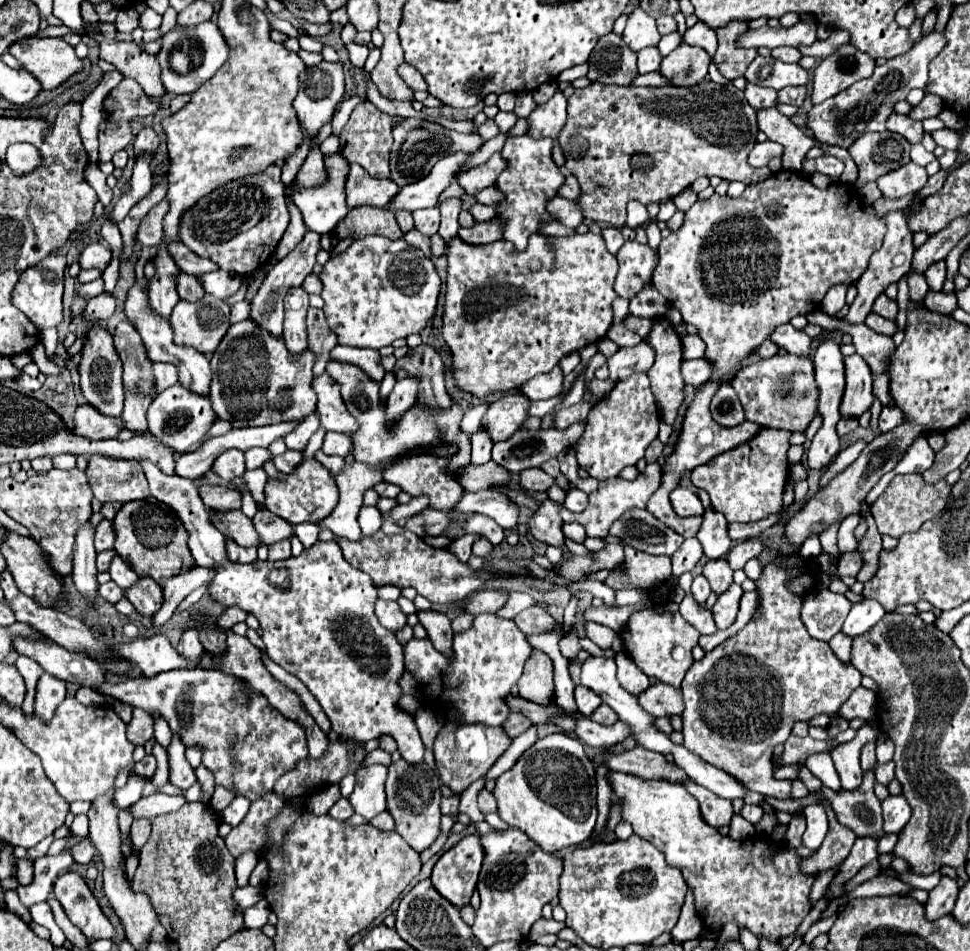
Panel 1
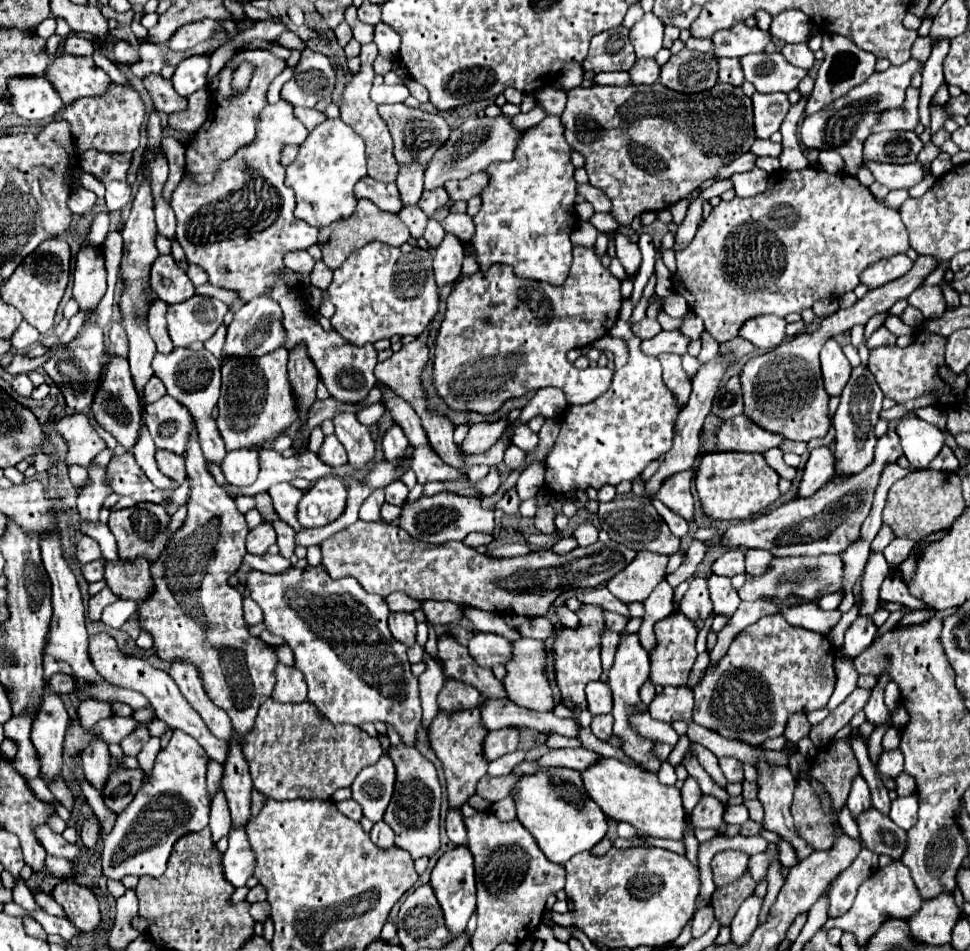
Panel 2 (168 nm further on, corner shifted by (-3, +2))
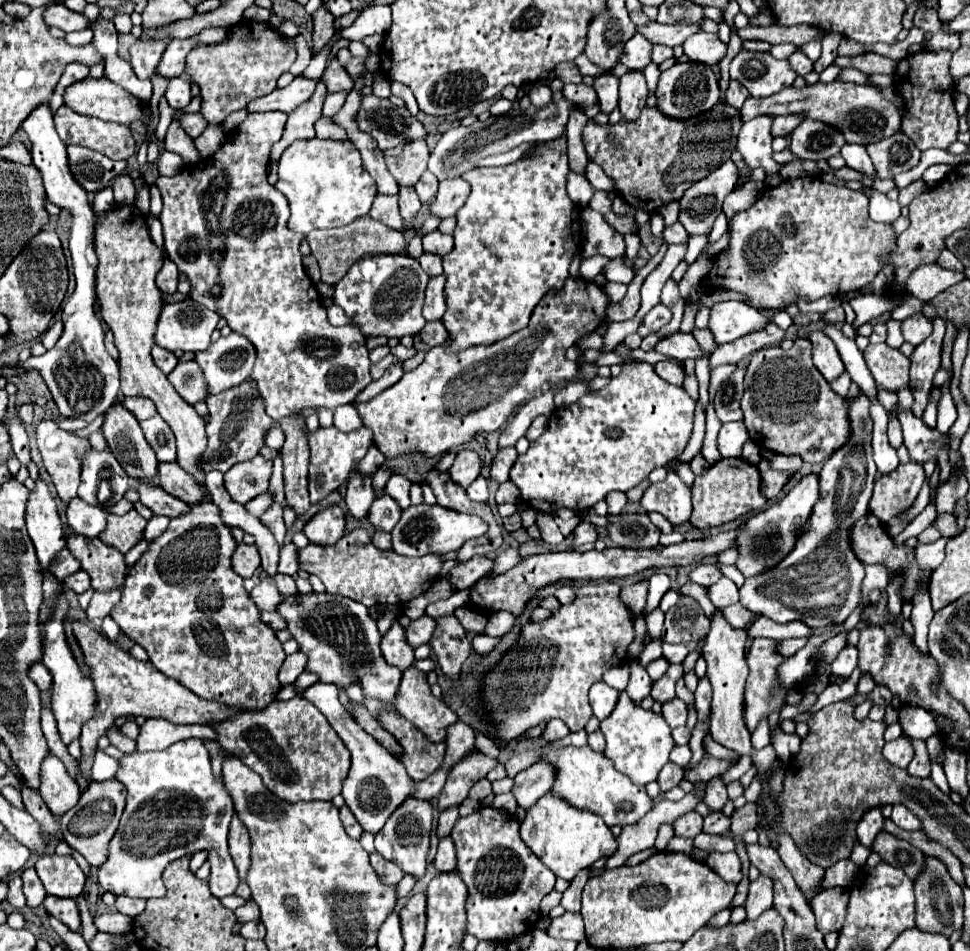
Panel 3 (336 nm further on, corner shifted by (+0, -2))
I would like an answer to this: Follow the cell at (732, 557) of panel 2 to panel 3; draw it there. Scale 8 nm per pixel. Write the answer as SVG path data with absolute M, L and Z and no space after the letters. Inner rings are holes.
M701 563L689 573L689 577L693 583L699 583L703 587L711 587L713 583L717 583L723 577L723 573L715 563Z

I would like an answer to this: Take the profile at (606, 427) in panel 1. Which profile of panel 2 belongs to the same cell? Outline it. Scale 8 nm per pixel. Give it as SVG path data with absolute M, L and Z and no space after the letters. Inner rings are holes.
M620 319L608 333L626 341L628 363L614 373L612 385L596 401L568 407L560 415L558 439L544 461L544 489L550 495L562 497L588 487L598 491L604 485L616 487L620 481L634 481L650 461L660 459L672 447L674 425L682 407L662 381L658 357L646 355L640 349L640 337Z

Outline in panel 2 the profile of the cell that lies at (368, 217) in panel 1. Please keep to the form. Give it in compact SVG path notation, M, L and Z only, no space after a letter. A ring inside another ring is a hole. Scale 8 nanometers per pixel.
M360 199L358 201L358 207L356 207L356 213L344 221L336 221L328 227L322 227L320 229L320 235L318 235L318 247L322 249L322 261L334 271L338 269L352 251L372 243L372 241L380 241L380 243L386 243L386 245L404 245L408 241L410 233L408 233L408 227L400 221L398 215L390 215L390 213L384 213L380 211L376 205L372 205L370 201L364 201Z

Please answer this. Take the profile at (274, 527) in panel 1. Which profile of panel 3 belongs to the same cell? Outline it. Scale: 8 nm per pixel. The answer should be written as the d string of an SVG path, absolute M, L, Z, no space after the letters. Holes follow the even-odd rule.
M239 543L237 551L233 553L233 569L241 575L241 577L251 577L261 565L261 557L257 551L257 545L247 545L247 543Z

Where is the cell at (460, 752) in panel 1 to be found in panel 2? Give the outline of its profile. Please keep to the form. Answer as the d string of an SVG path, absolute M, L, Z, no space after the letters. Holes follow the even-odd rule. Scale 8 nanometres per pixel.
M438 709L438 715L428 727L428 739L444 765L446 781L448 781L448 805L450 809L460 809L476 791L476 783L486 775L488 763L482 757L482 743L486 737L486 729L480 725L480 711L466 709L456 713L446 713Z

